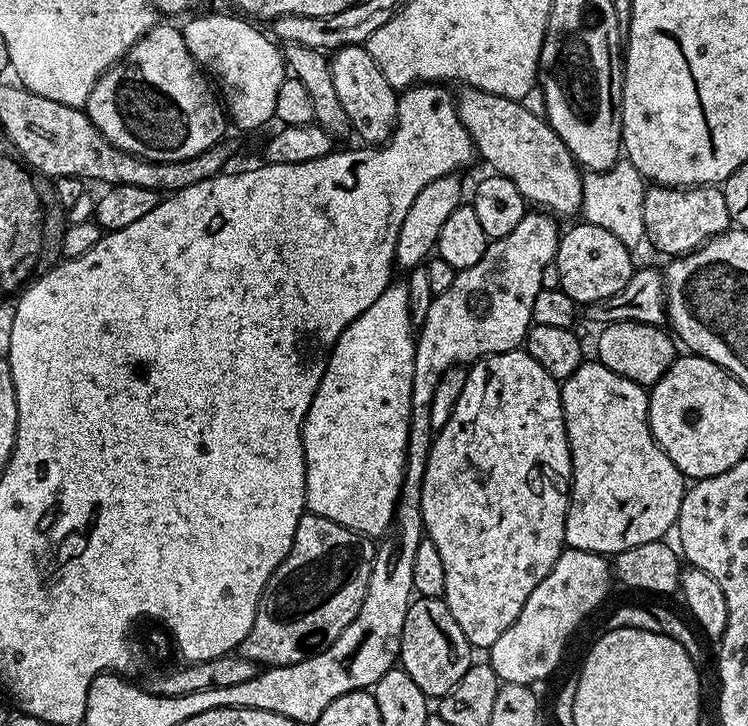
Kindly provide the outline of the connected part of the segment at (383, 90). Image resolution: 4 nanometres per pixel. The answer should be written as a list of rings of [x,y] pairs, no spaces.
[[[355,44],[345,48],[337,48],[331,53],[330,63],[334,90],[342,102],[342,110],[346,110],[346,118],[353,133],[361,136],[368,146],[379,146],[392,137],[396,128],[397,89],[386,82],[382,70],[378,70],[378,62],[370,58],[367,47]]]

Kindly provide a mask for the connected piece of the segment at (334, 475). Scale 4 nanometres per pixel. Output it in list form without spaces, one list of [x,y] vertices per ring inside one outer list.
[[[393,282],[378,302],[362,310],[332,347],[322,382],[304,419],[304,498],[307,511],[330,518],[369,538],[383,537],[392,526],[404,477],[404,451],[412,407],[410,390],[414,378],[416,336],[410,318],[408,285]]]

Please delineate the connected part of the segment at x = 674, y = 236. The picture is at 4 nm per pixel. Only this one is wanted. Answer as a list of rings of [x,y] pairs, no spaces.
[[[652,186],[644,193],[644,206],[642,208],[646,217],[646,230],[644,235],[647,243],[653,244],[660,252],[665,252],[665,257],[675,258],[685,256],[695,248],[701,248],[708,240],[720,236],[729,231],[732,219],[730,210],[726,210],[726,198],[723,187],[720,186],[697,186],[695,188],[665,188],[663,186]]]

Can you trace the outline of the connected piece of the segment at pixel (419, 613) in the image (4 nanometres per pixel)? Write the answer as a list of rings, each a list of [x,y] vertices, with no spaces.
[[[440,598],[413,599],[408,605],[406,622],[402,626],[400,639],[399,667],[403,668],[410,678],[429,698],[439,698],[458,686],[462,674],[474,663],[474,649],[469,644],[466,634],[462,634],[462,626],[454,622],[454,614],[450,614],[447,604]]]

